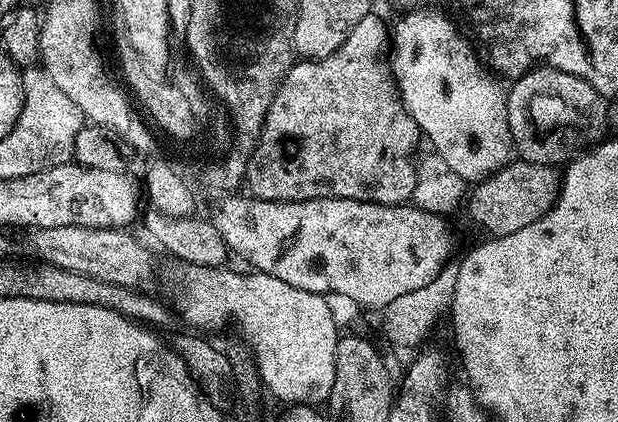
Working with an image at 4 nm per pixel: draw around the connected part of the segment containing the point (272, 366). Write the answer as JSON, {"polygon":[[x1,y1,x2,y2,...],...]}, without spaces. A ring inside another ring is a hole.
{"polygon":[[230,266,221,267,196,267,187,269,183,276,179,279,179,289,175,295,174,310,177,312,178,318,188,323,188,328,194,329,199,333,211,333,207,331,215,331,218,327,223,327,227,322,235,323,238,334,244,343,251,348,251,352,255,355,255,362,259,364,259,377,263,381,264,388,268,392,271,391,277,398,283,402,283,405,323,405,331,398,331,390,333,389,333,377,335,376,335,354,337,353,337,341,341,334,340,328,335,328,335,315,331,312,331,307,327,304,329,301,327,295,318,295,312,291,305,289,297,289,293,285,285,285,285,281,280,281,277,277,273,277,264,271,252,270,251,275,246,275,243,271,230,271]]}

